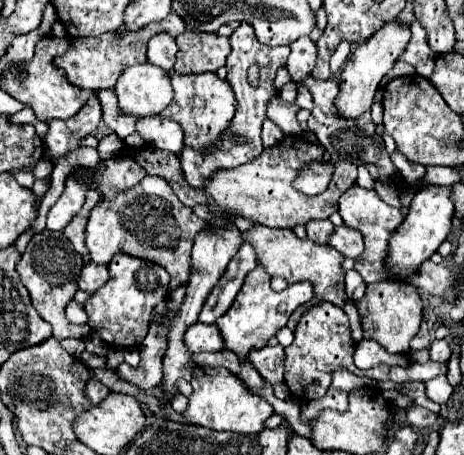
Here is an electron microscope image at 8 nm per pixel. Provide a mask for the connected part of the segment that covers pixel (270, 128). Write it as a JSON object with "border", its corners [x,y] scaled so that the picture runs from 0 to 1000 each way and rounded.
{"border":[[[571,262],[571,270],[567,270],[567,297],[563,301],[567,301],[567,323],[584,323],[588,314],[606,310],[614,301],[614,292],[588,266]]]}

